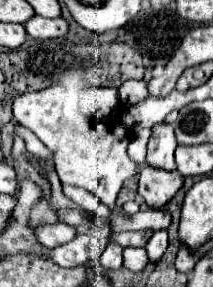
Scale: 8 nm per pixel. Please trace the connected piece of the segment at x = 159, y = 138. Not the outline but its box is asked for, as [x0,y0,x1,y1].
[147,124,177,172]

